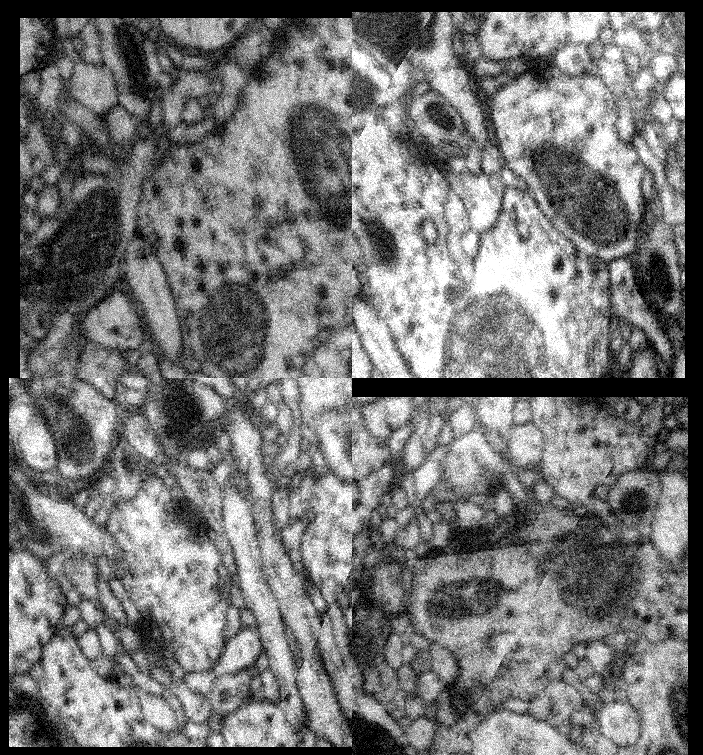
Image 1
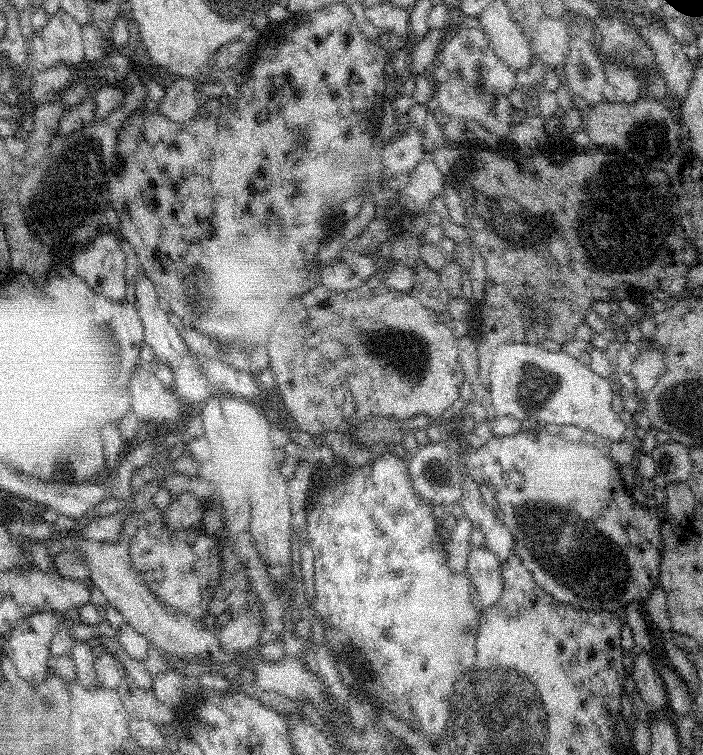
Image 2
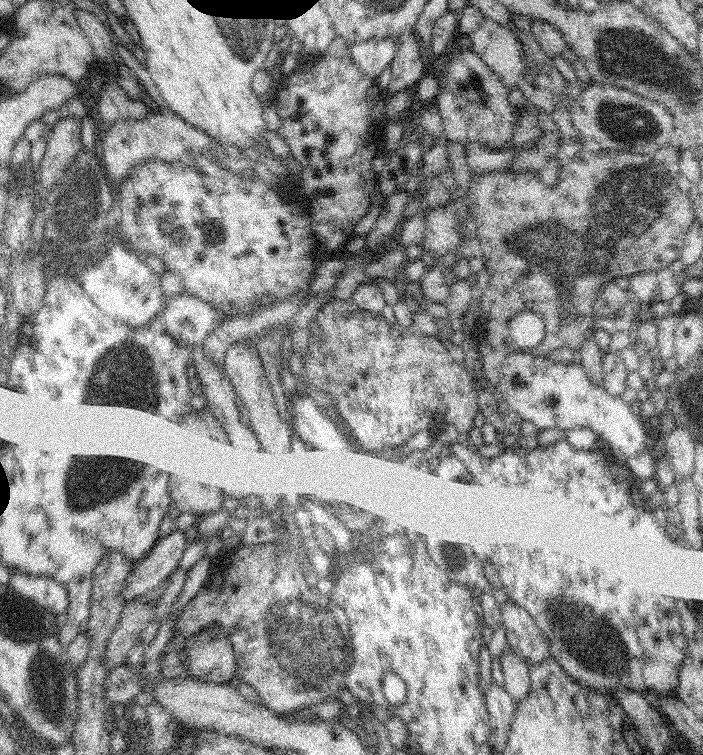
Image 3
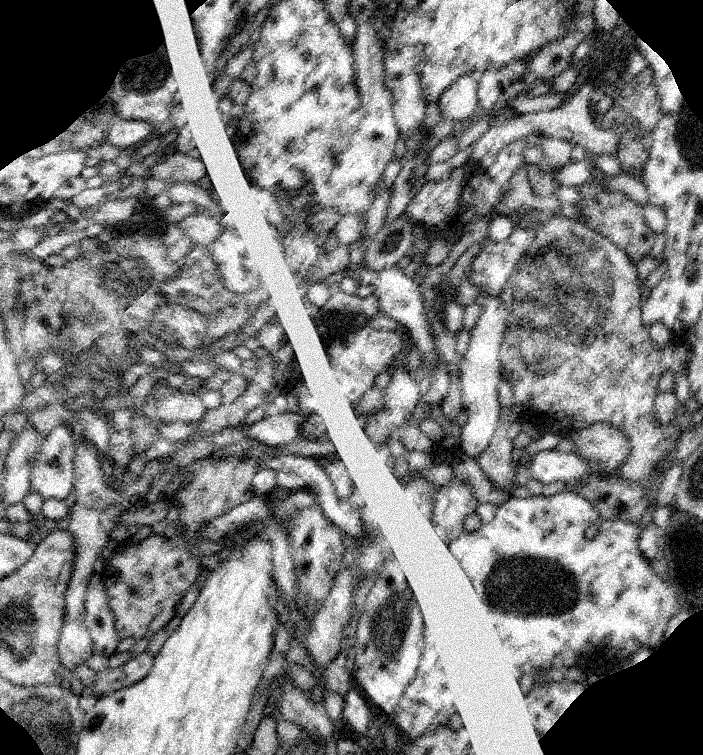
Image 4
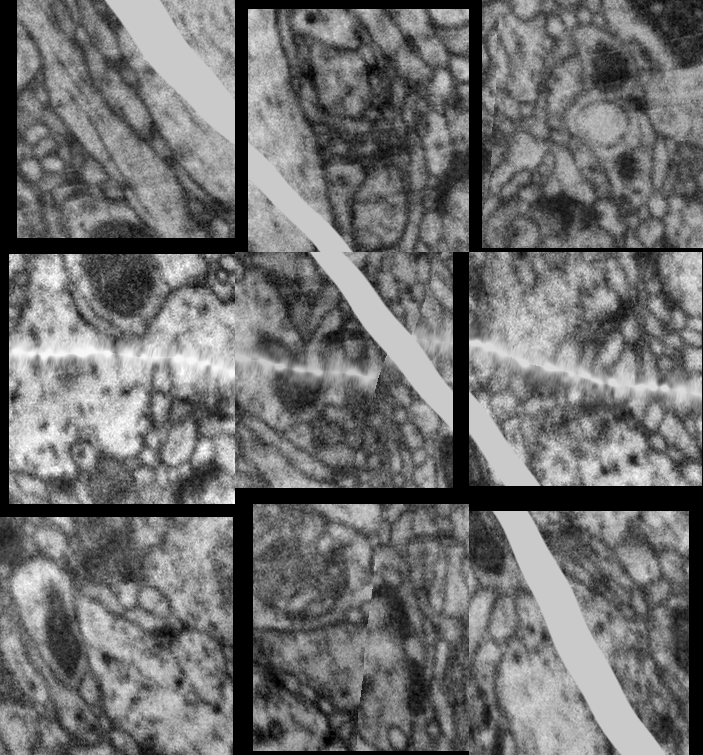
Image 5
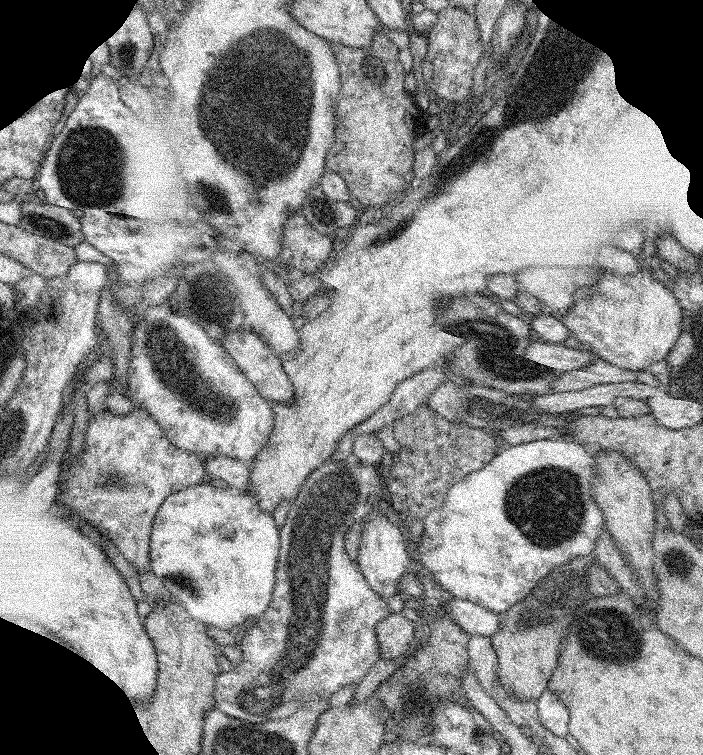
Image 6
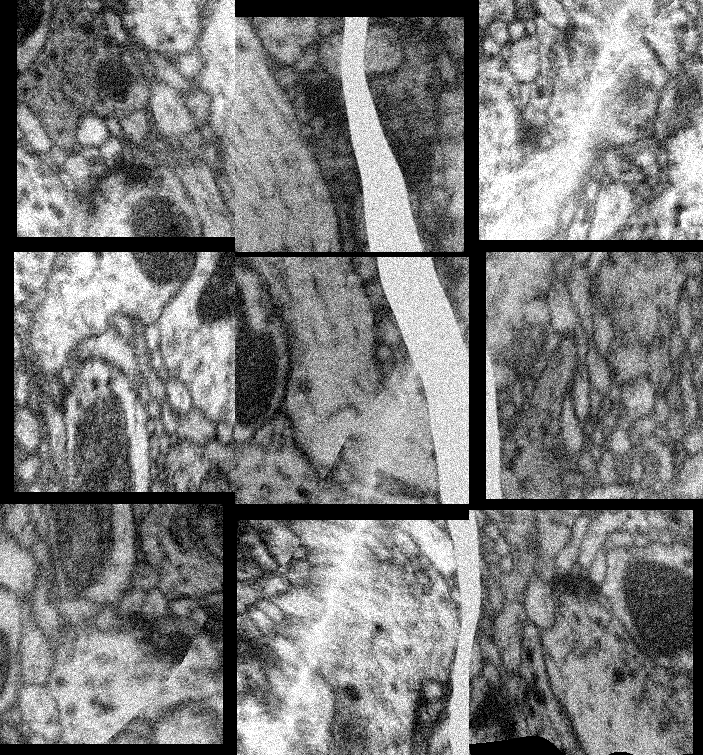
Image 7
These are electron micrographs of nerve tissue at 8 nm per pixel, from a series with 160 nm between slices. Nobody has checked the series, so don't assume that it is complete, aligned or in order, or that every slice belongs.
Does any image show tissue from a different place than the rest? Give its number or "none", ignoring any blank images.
6

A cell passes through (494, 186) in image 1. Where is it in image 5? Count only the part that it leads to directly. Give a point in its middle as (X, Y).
(503, 620)

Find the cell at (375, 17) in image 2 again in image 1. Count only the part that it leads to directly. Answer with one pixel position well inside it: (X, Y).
(387, 415)

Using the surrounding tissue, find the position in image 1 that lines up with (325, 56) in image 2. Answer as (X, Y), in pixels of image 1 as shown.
(343, 75)

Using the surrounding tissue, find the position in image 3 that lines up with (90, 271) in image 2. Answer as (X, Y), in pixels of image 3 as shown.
(104, 309)

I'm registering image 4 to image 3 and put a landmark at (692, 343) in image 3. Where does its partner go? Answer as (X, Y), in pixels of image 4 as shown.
(63, 169)

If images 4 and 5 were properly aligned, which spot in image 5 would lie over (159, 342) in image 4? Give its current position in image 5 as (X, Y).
(512, 215)

